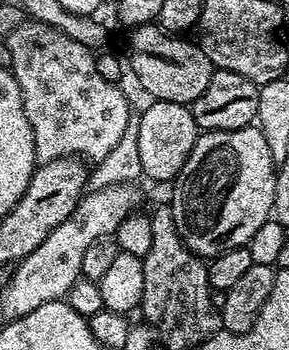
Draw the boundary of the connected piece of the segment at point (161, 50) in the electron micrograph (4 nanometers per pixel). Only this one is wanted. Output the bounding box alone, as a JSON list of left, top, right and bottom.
[126,24,214,104]

